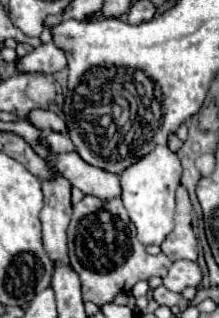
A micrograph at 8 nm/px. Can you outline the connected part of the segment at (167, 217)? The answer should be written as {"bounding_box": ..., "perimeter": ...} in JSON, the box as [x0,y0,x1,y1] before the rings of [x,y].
{"bounding_box":[120,145,180,245],"perimeter":[[[158,145],[148,157],[142,157],[136,165],[128,167],[120,175],[122,201],[136,227],[138,241],[142,245],[160,245],[174,229],[174,193],[180,185],[180,161],[168,147]]]}

